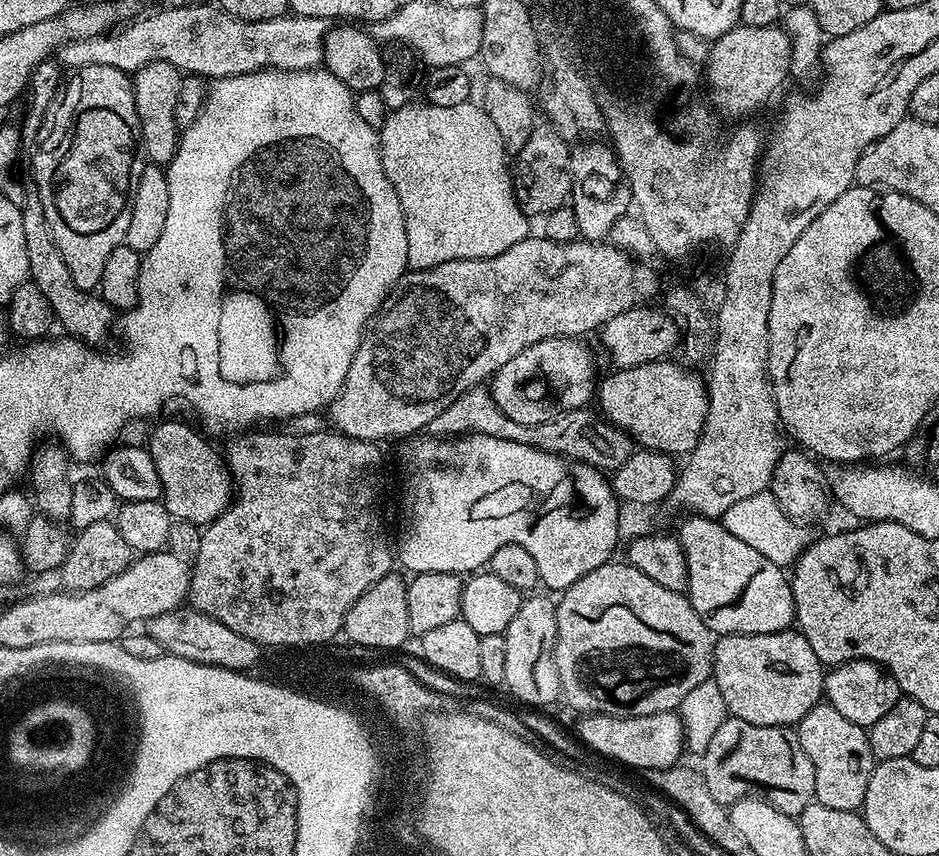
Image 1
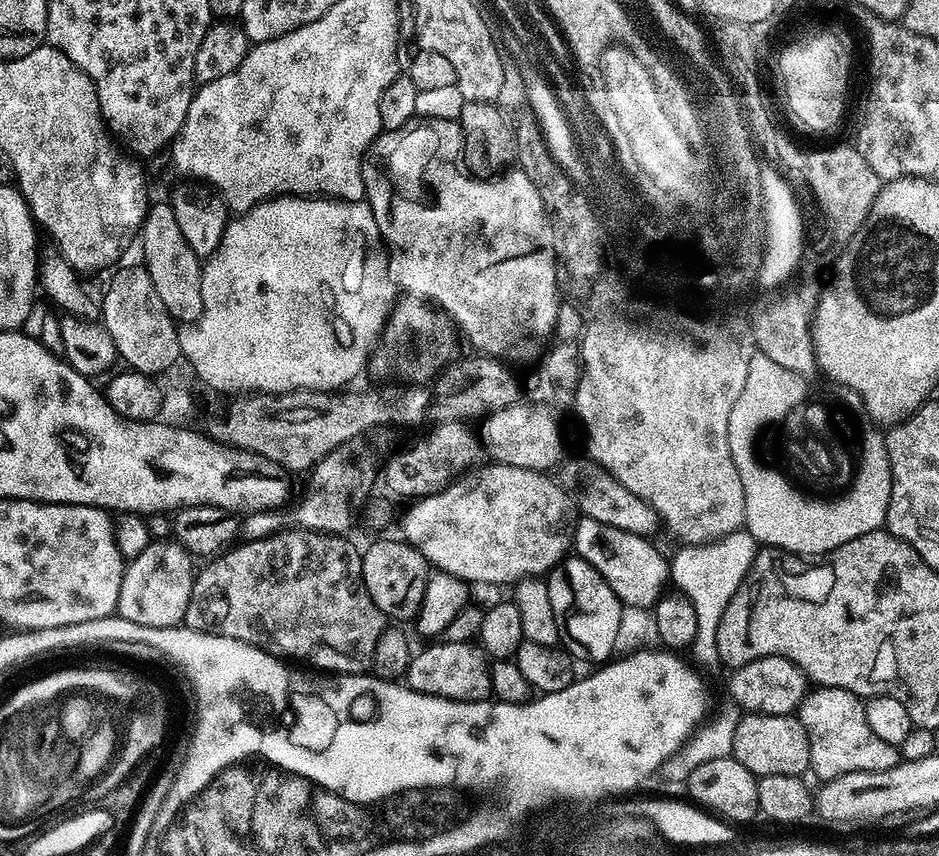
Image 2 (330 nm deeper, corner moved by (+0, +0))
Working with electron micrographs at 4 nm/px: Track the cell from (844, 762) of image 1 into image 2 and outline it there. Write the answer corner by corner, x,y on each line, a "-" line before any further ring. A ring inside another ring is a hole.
813,687
799,706
798,718
810,742
810,772
817,776
817,781
833,780
851,772
881,772
901,763
899,747
882,742
870,730
864,700
850,690

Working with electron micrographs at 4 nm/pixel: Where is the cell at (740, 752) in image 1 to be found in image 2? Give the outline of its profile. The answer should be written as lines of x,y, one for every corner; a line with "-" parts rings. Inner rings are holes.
753,712
741,715
736,724
731,757
742,762
742,766
757,778
770,774
803,777
810,768
810,742
802,722
795,715
763,716
760,712

